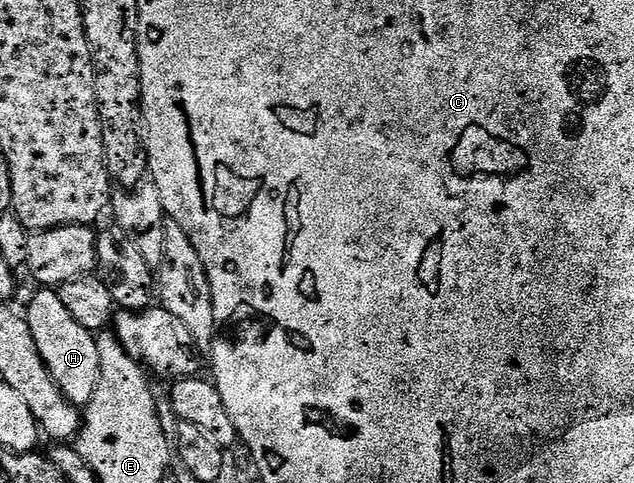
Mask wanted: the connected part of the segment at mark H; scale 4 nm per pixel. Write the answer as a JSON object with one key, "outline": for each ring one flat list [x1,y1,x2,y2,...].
{"outline":[[51,288,39,290,31,298,25,309,25,317,33,332,33,340,37,340,37,352,41,352,41,360,49,368,57,388,61,390,68,402,83,408,93,396,99,379,99,361,97,360,96,335,82,327,78,320,70,315,58,293]]}

